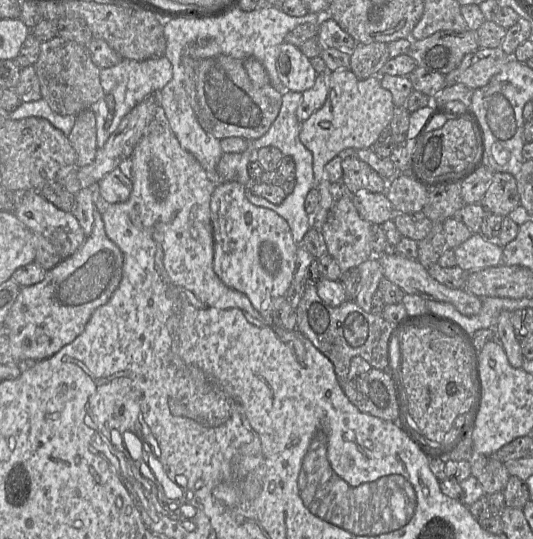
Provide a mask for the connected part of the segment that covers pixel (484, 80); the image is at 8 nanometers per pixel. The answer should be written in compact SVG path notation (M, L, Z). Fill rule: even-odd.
M479 48L467 54L453 71L445 75L446 86L464 84L470 89L485 86L510 57L500 48Z

